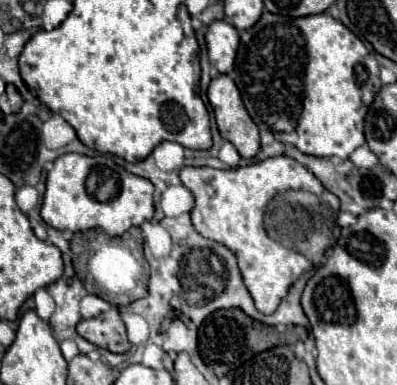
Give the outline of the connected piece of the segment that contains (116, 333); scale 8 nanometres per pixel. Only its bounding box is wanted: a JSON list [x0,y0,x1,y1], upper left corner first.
[76,306,130,354]

